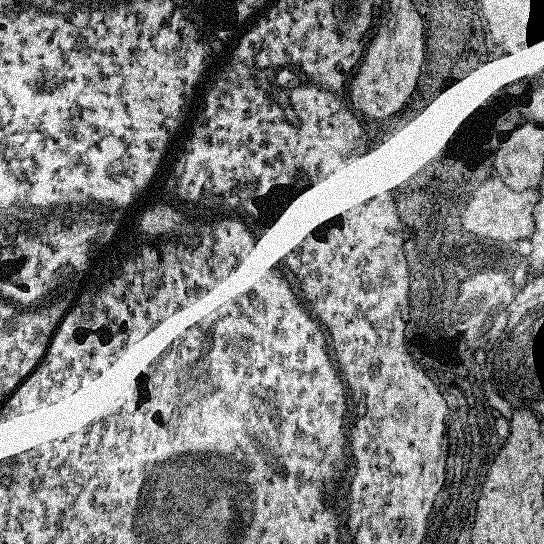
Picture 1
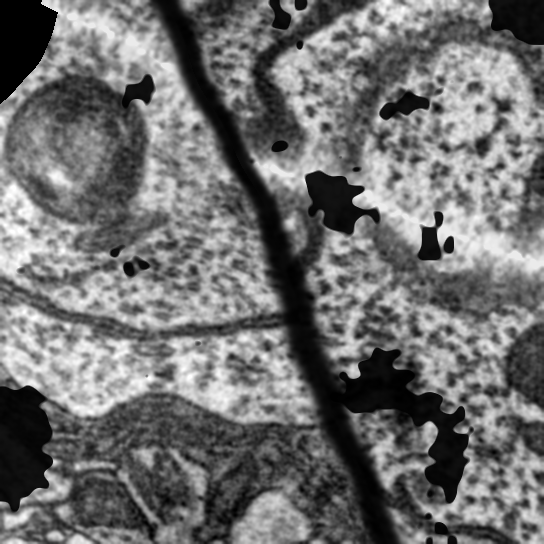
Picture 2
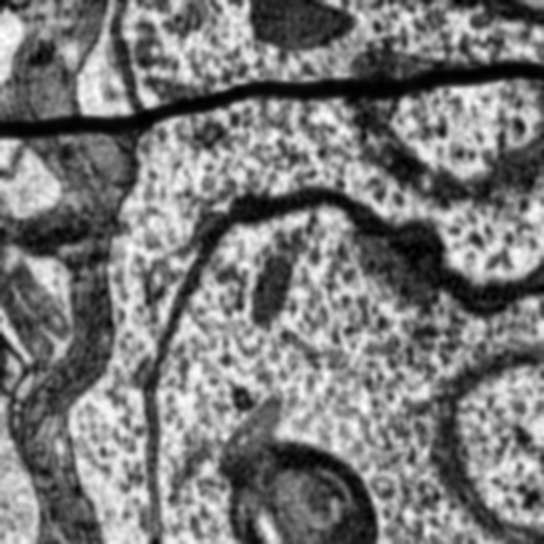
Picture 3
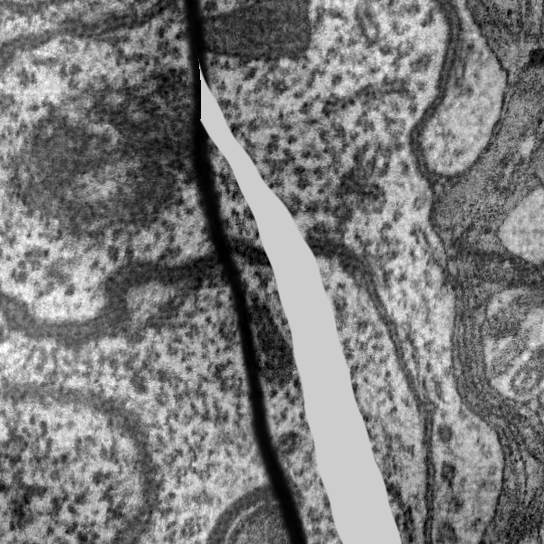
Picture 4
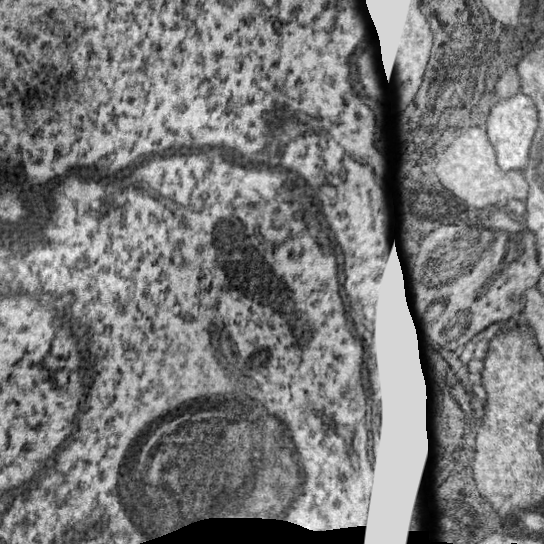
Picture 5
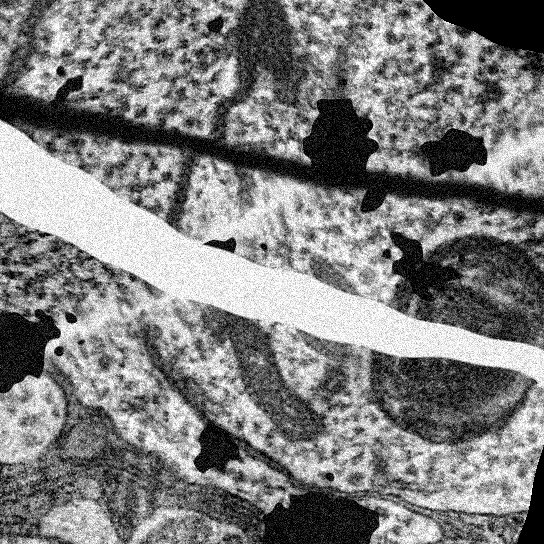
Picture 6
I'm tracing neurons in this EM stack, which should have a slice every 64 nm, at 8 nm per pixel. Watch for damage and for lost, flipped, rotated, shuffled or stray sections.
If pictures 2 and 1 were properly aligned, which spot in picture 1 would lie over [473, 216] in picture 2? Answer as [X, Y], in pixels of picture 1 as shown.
[108, 69]

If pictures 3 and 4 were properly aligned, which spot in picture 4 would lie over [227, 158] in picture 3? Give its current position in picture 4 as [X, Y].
[344, 201]

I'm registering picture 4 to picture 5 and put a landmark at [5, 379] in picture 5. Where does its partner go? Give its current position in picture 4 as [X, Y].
[76, 469]

